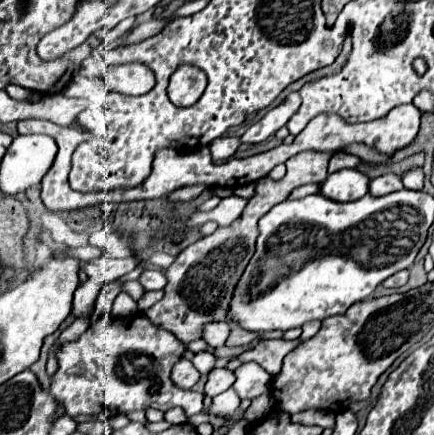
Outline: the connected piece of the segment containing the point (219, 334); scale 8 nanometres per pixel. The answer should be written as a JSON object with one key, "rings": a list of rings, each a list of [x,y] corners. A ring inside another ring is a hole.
{"rings":[[[213,322],[211,326],[205,326],[203,340],[207,340],[211,348],[221,348],[225,346],[229,334],[231,334],[231,326],[227,322]]]}

